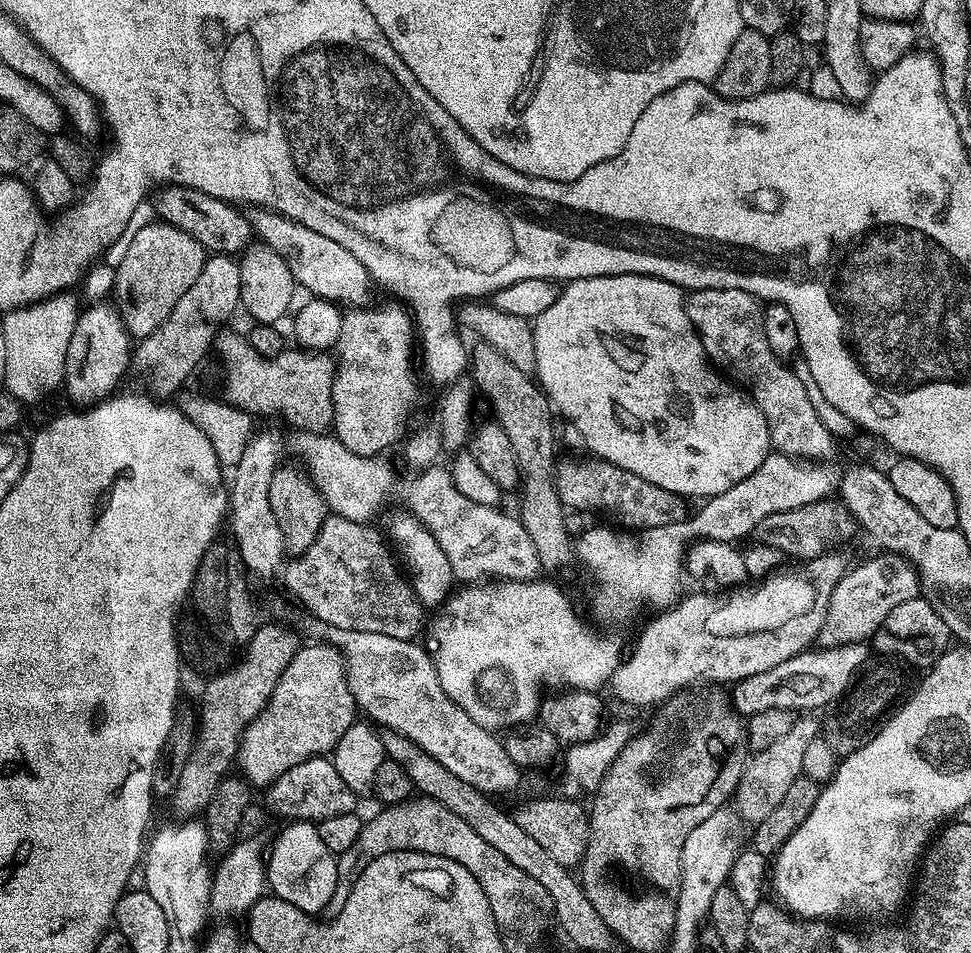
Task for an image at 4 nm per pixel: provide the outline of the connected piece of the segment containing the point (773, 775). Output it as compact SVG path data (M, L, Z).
M804 714L793 719L787 734L782 734L782 738L766 746L766 750L755 753L747 761L734 797L736 802L740 802L738 810L747 821L758 822L766 818L766 814L770 814L770 810L774 810L774 806L782 802L786 790L790 790L790 785L803 773L802 758L806 755L810 742L814 742L822 732L821 721L814 717L812 714Z

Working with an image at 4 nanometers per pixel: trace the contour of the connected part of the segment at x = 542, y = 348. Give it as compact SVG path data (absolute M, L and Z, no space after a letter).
M634 274L573 280L559 289L554 304L534 320L532 329L536 354L535 377L553 409L559 415L561 412L576 427L577 434L584 439L584 444L593 452L593 457L610 462L622 470L630 470L630 474L638 474L638 478L646 478L646 482L662 486L662 490L670 490L682 498L707 498L730 490L730 486L738 486L742 478L750 478L750 474L754 474L754 470L758 470L758 466L762 466L762 462L770 454L772 439L762 410L747 391L741 390L731 379L714 370L700 341L700 335L690 322L685 289L677 284L671 284L657 276Z

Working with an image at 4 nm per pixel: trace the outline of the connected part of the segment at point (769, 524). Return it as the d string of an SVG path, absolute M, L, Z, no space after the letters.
M829 498L762 518L754 536L761 543L778 546L778 550L782 550L787 557L807 561L823 556L832 547L838 548L836 546L846 543L855 532L858 532L858 525L847 505L841 499Z

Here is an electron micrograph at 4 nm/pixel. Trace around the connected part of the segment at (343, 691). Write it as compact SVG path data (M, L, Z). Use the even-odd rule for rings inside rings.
M327 642L305 643L279 679L267 707L244 732L238 757L239 771L253 785L273 784L290 770L290 766L298 766L298 762L306 762L311 756L331 753L342 734L357 720L358 709L348 685L344 653Z

